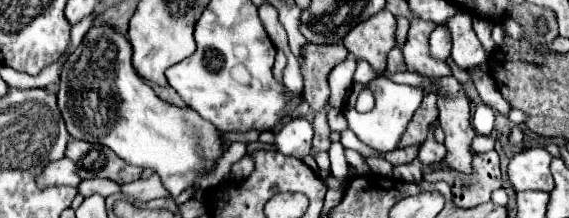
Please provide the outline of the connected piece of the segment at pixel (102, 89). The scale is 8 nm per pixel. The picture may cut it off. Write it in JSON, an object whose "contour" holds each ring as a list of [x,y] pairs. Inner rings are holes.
{"contour":[[[108,24],[92,26],[82,44],[68,56],[62,66],[56,98],[72,138],[100,142],[124,162],[156,170],[172,196],[190,188],[196,176],[212,170],[216,158],[222,156],[220,132],[192,108],[178,108],[160,100],[136,74],[126,34]]]}

